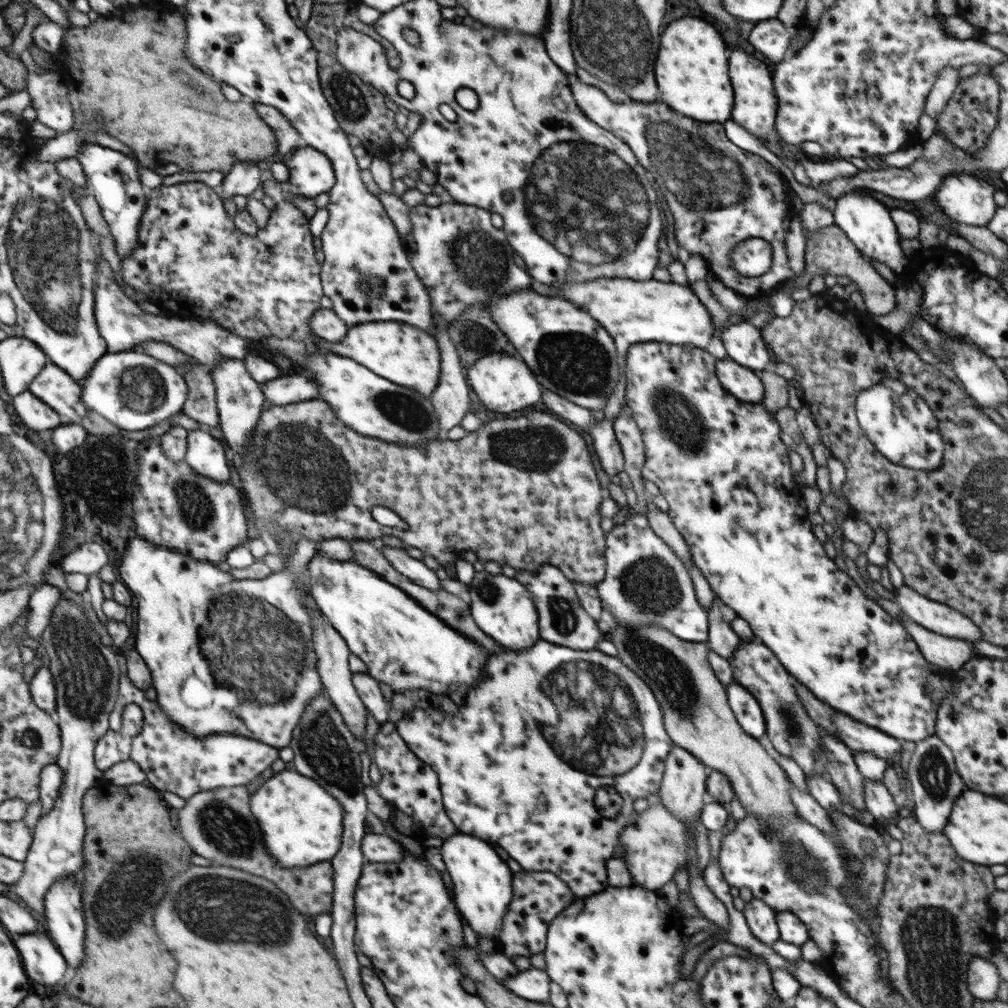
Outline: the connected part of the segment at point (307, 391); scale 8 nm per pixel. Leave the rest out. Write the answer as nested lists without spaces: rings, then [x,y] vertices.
[[[303,374],[284,375],[261,384],[262,393],[272,405],[286,405],[318,399],[318,383],[311,376]]]

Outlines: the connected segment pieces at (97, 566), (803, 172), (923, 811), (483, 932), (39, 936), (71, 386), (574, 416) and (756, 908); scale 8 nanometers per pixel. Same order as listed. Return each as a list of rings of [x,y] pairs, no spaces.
[[[96,542],[80,545],[76,550],[66,555],[61,561],[64,572],[80,572],[90,576],[99,574],[103,566],[108,564],[108,551]]]
[[[842,159],[826,164],[818,164],[818,162],[795,163],[791,171],[800,184],[818,188],[820,185],[829,183],[830,180],[843,176],[854,176],[860,170],[848,159]]]
[[[936,734],[917,742],[908,764],[907,777],[912,786],[910,795],[914,802],[912,816],[926,832],[944,834],[954,800],[965,788],[964,781],[957,771],[952,751]]]
[[[456,834],[444,839],[440,847],[442,858],[453,882],[453,896],[457,910],[471,928],[483,937],[491,938],[499,947],[500,929],[513,897],[513,873],[491,844],[470,836]]]
[[[32,932],[32,936],[15,936],[20,956],[23,956],[28,976],[40,984],[58,984],[62,982],[68,963],[58,947],[46,938],[42,932]]]
[[[47,364],[31,384],[30,392],[55,409],[59,416],[67,416],[69,423],[80,424],[86,416],[82,386],[56,364]]]
[[[543,387],[542,402],[546,404],[546,408],[548,408],[550,412],[553,412],[552,414],[561,416],[570,423],[577,426],[579,425],[584,430],[588,430],[598,422],[598,420],[592,416],[591,410],[582,408],[582,406],[578,406]]]
[[[753,898],[745,904],[743,910],[750,932],[762,943],[772,946],[779,940],[779,928],[776,922],[776,913],[763,900]]]

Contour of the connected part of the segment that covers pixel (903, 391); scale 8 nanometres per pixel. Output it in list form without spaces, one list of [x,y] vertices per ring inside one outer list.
[[[886,378],[860,392],[855,402],[856,418],[877,452],[893,464],[920,471],[940,469],[944,443],[928,403],[900,380]]]

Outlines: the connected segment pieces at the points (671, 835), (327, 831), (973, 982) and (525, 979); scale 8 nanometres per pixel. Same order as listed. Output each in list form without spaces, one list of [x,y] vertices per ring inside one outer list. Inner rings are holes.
[[[658,793],[648,795],[650,808],[636,816],[636,823],[624,828],[620,834],[620,845],[624,851],[624,861],[630,875],[631,886],[660,892],[664,884],[675,879],[678,869],[686,869],[689,859],[688,830],[682,820],[678,820],[666,805],[662,804]]]
[[[284,769],[271,773],[272,778],[252,795],[251,808],[259,818],[264,844],[274,860],[284,868],[303,868],[332,860],[340,850],[344,834],[344,810],[315,780],[298,771]]]
[[[976,957],[968,963],[967,985],[969,991],[976,999],[991,1001],[997,998],[998,986],[1001,976],[995,964],[985,959]]]
[[[530,967],[519,971],[516,976],[501,980],[508,990],[512,989],[518,996],[535,1003],[548,1003],[551,978],[545,970]]]

